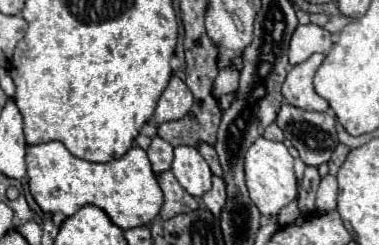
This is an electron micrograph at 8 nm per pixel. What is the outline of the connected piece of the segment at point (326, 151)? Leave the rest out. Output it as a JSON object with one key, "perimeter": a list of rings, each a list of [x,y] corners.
{"perimeter":[[[285,102],[277,112],[275,124],[297,148],[299,158],[313,168],[329,162],[335,146],[339,144],[335,118],[327,112],[307,112]]]}

